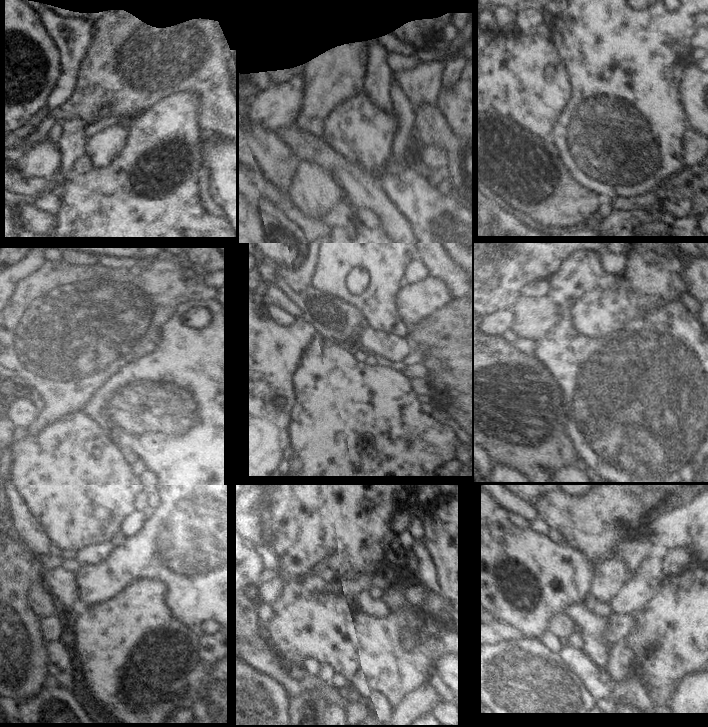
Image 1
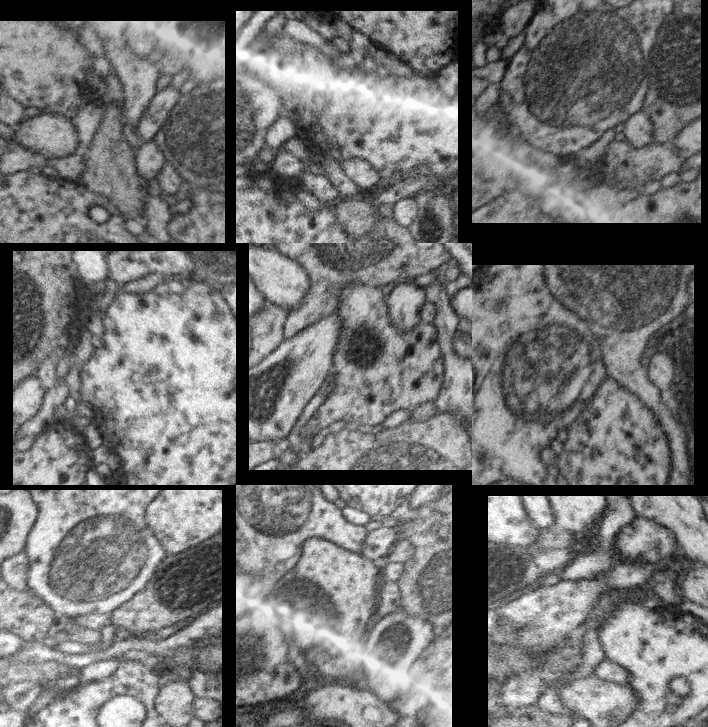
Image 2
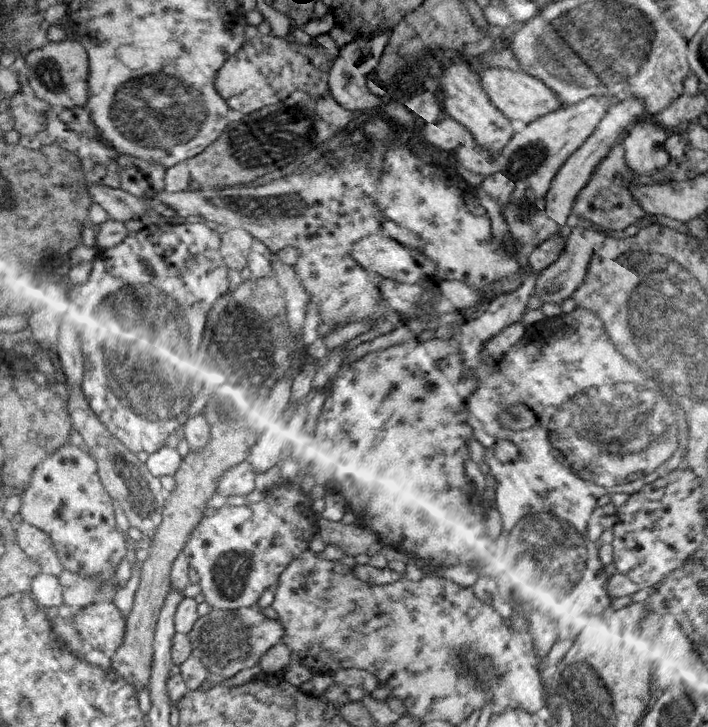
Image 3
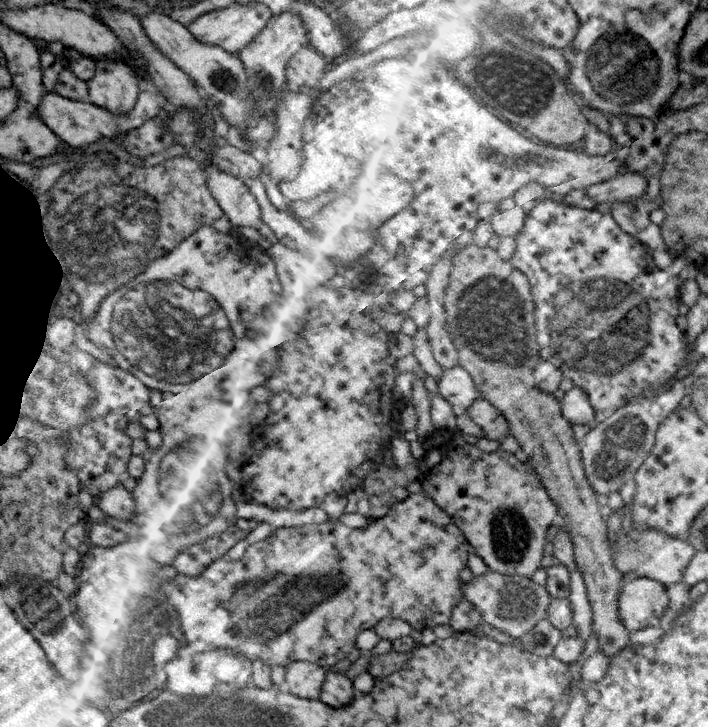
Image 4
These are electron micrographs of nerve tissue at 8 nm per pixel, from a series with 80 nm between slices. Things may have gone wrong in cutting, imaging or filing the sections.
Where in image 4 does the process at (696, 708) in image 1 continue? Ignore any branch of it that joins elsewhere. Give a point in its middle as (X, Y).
(641, 604)

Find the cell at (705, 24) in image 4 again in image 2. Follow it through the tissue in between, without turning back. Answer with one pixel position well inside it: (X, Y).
(3, 523)

